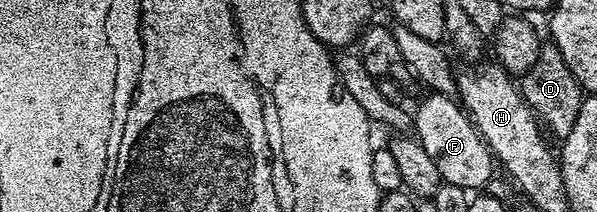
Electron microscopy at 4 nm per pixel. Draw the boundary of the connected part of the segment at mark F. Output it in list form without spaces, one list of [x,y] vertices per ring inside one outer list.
[[[432,93],[426,96],[415,110],[415,137],[423,145],[423,149],[427,149],[431,161],[435,161],[435,169],[439,169],[442,180],[464,187],[470,193],[488,188],[485,186],[493,175],[495,158],[477,132],[477,126],[465,107],[457,99]]]

